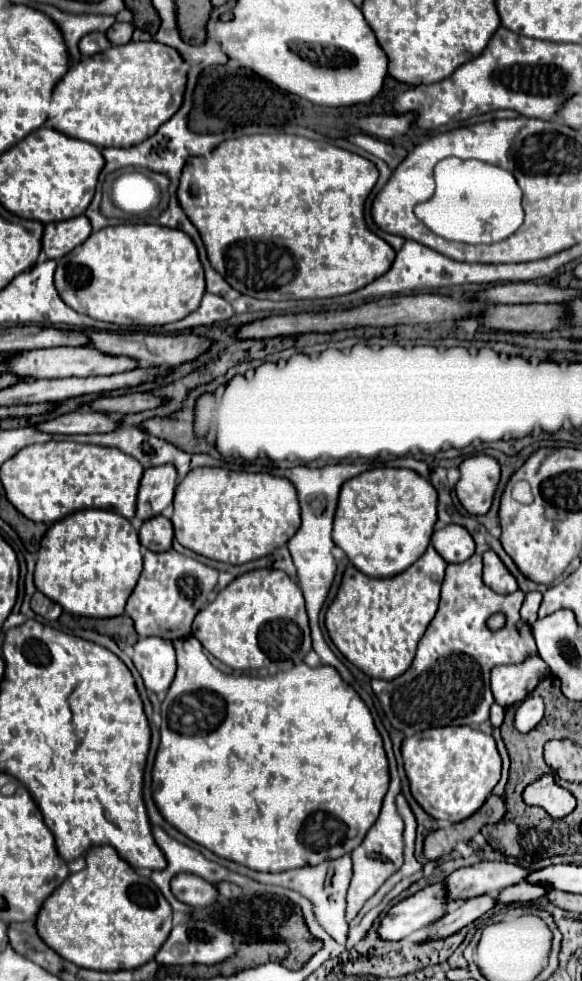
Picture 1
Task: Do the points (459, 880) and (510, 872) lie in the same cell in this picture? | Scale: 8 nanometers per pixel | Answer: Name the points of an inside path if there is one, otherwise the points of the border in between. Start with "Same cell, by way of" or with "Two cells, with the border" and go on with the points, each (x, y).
Same cell, by way of (485, 873)

